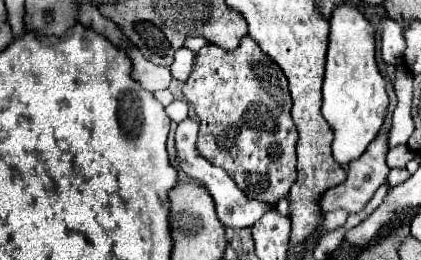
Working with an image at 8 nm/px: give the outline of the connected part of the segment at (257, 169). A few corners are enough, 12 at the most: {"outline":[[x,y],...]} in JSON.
{"outline":[[244,35],[182,91],[198,151],[250,199],[296,181],[282,69]]}

